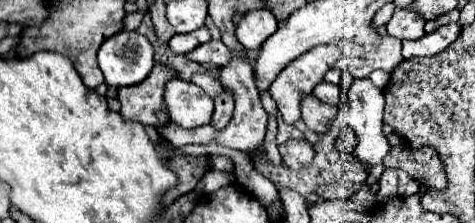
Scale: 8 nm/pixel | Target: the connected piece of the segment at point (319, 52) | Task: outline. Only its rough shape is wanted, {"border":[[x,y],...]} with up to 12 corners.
{"border":[[315,46],[293,60],[269,90],[287,124],[301,118],[313,92],[341,50]]}

